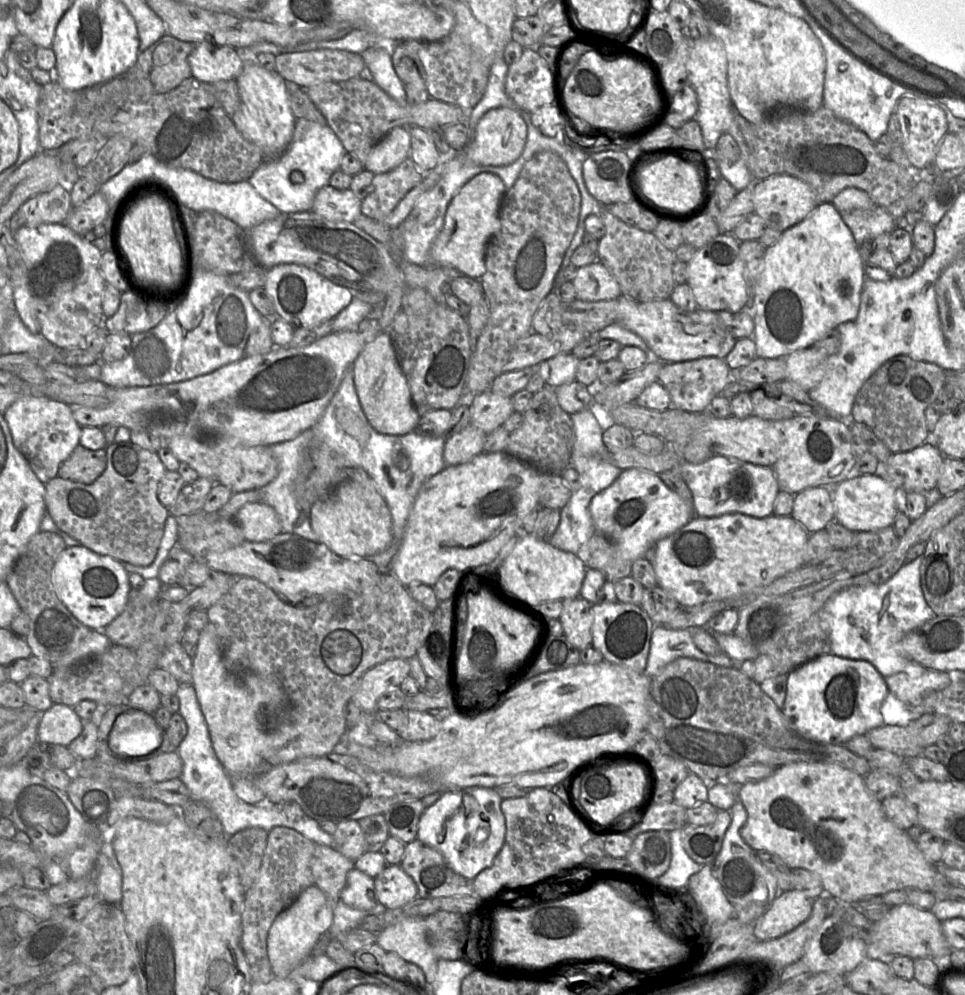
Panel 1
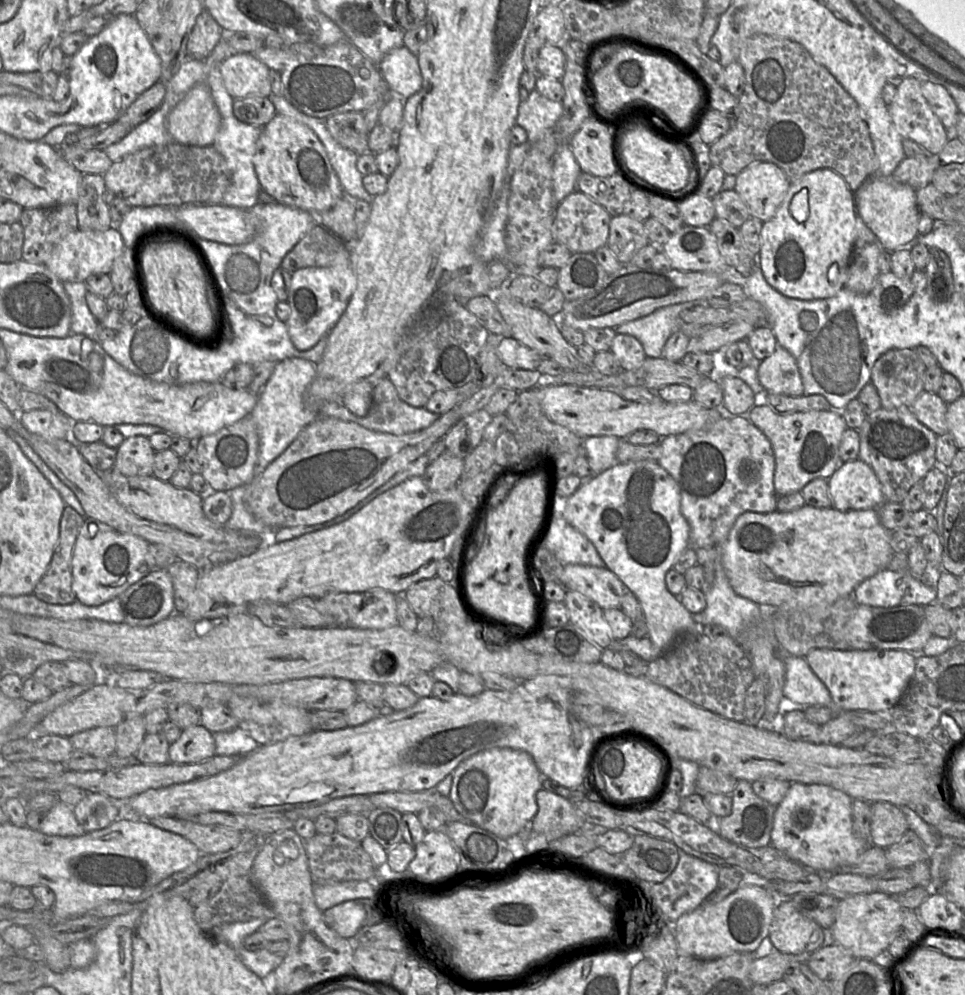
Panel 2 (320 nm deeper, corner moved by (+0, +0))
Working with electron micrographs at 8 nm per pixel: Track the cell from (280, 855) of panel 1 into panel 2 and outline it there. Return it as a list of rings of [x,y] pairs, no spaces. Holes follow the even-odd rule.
[[[338,832],[330,835],[315,834],[304,840],[309,869],[316,882],[342,882],[350,880],[368,880],[377,876],[377,868],[362,843],[349,839]]]

